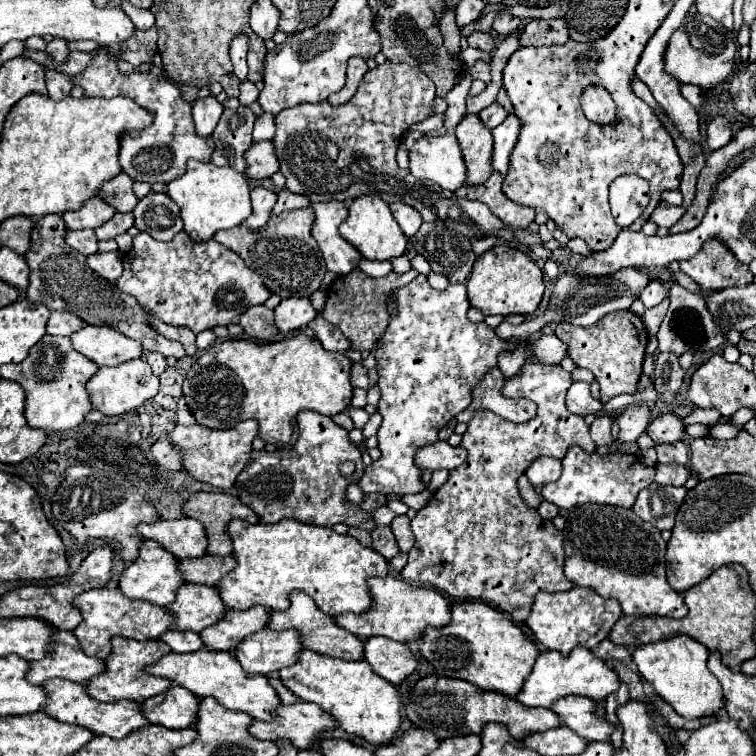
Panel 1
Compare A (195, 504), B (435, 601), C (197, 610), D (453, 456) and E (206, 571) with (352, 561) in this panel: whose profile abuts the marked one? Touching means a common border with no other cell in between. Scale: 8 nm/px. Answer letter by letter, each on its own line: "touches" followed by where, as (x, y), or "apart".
A: touches (229, 534)
B: touches (371, 597)
C: touches (221, 598)
D: apart
E: touches (230, 571)

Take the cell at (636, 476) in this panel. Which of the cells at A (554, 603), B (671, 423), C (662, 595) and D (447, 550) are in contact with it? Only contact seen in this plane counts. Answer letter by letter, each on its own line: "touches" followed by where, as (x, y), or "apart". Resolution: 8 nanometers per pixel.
A: apart
B: apart
C: touches (598, 503)
D: touches (579, 447)

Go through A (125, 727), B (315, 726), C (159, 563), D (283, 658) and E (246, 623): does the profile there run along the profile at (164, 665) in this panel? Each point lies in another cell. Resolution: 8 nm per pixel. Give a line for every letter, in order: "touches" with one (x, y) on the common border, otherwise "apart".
A: apart
B: touches (272, 719)
C: apart
D: touches (246, 671)
E: touches (216, 649)

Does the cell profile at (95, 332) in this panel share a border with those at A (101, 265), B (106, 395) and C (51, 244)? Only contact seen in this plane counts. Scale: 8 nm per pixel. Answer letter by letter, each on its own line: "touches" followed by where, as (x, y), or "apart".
A: apart
B: touches (120, 363)
C: touches (117, 331)

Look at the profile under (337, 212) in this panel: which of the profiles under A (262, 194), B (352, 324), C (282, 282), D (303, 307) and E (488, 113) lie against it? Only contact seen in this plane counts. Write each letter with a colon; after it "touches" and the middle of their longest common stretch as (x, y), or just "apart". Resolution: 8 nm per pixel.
A: apart
B: touches (348, 273)
C: touches (315, 239)
D: apart
E: apart

